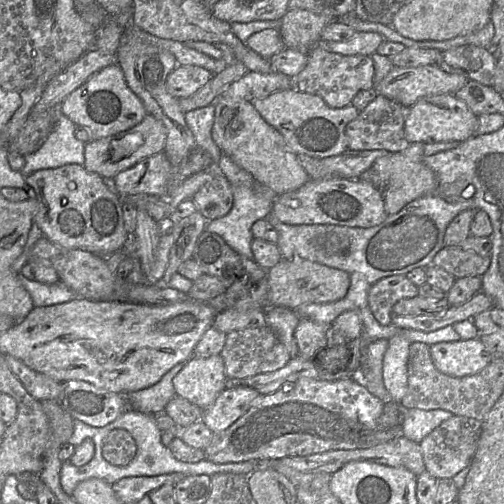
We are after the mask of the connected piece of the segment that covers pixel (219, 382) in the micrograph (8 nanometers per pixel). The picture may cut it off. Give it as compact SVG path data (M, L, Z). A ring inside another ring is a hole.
M220 354L207 358L193 355L173 378L173 386L176 396L204 411L213 405L225 389L227 379Z

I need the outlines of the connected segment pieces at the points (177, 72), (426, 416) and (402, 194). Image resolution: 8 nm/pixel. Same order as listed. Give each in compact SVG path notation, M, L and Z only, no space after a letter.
M178 64L167 76L166 89L180 99L198 91L213 76L209 70L195 65Z
M399 404L399 412L403 415L403 437L420 444L421 441L436 429L442 422L453 416L445 410L409 409Z
M412 143L405 150L393 152L377 159L372 169L381 179L381 193L388 215L398 213L411 201L432 194L437 188L435 173L423 162L425 143Z

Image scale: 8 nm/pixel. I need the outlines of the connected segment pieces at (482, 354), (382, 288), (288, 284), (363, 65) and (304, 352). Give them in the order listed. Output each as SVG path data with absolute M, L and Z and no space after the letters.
M480 339L437 343L430 353L436 369L455 378L475 375L494 360Z
M393 275L377 281L369 290L368 305L383 326L391 324L393 306L402 299L417 297L418 288L405 275Z
M303 259L281 260L267 271L267 309L282 306L290 310L308 303L330 303L343 299L349 289L349 275L343 271Z
M314 45L307 51L307 57L305 68L294 77L294 87L320 96L331 108L342 108L351 104L359 91L374 86L375 65L371 56L341 55Z
M300 319L294 337L298 346L297 357L313 360L327 346L327 330L330 326Z

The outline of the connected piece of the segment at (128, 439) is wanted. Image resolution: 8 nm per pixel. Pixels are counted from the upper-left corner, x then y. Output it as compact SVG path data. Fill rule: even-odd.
M114 429L103 440L102 456L114 466L128 465L136 453L136 442L125 429Z

